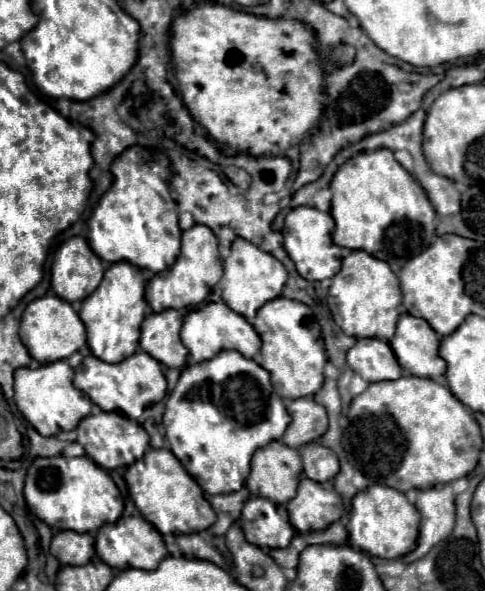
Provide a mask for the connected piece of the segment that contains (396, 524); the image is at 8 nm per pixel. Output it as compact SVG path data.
M376 483L353 497L347 531L349 543L353 547L359 547L363 553L381 559L397 559L415 549L419 535L419 513L401 491Z

